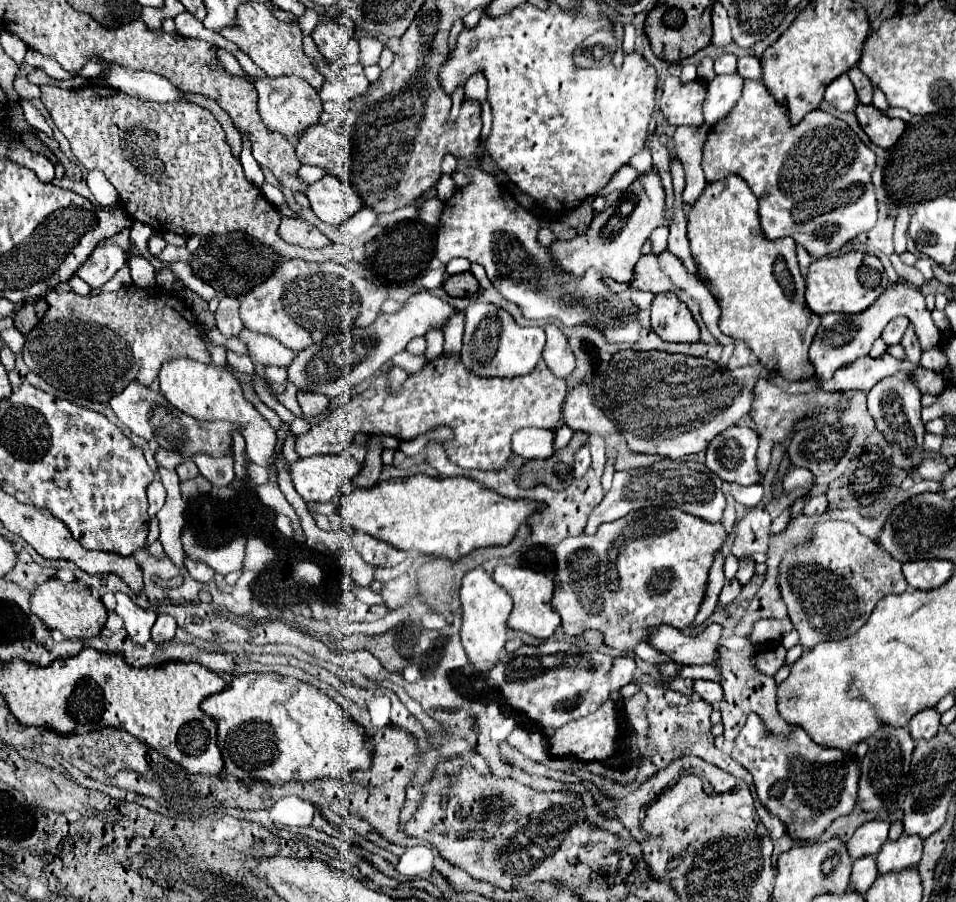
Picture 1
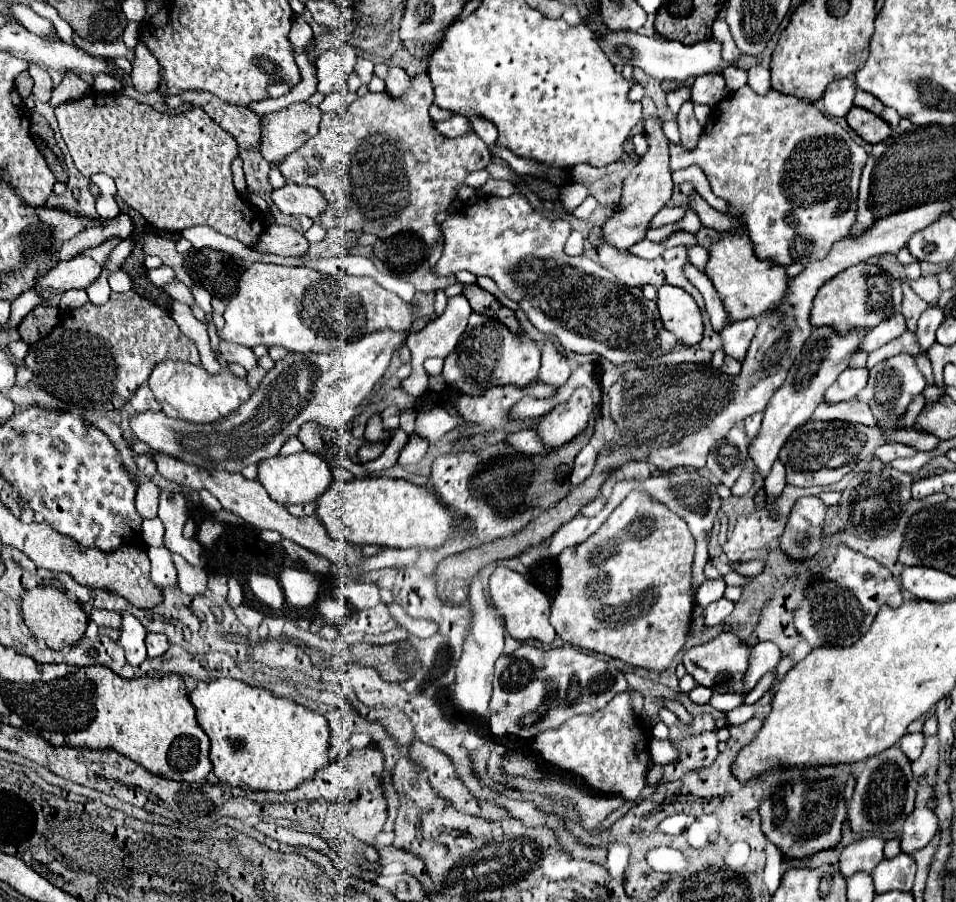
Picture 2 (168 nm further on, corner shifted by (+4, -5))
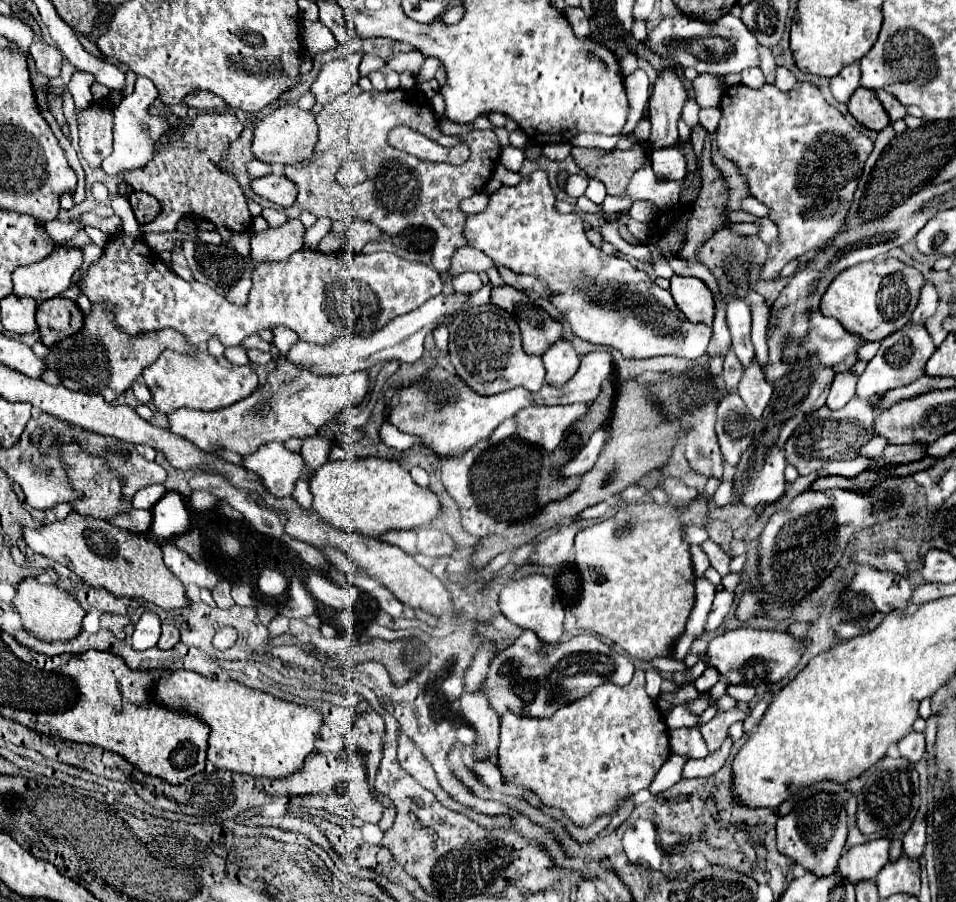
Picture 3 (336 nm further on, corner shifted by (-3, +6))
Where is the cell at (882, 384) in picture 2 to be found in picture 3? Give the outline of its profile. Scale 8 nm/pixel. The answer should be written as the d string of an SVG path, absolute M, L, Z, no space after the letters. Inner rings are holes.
M923 322L919 324L909 324L897 332L893 332L891 336L887 336L875 358L867 364L865 372L859 376L859 382L857 382L857 392L855 396L857 398L867 398L867 388L869 386L879 386L879 388L897 388L897 386L907 386L911 382L915 382L919 376L925 374L925 364L927 360L933 356L935 352L935 346L933 346L933 340L925 328Z

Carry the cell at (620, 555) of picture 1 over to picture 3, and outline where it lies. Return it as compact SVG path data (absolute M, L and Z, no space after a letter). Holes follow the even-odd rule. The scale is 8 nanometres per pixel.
M667 478L663 482L663 490L669 492L673 504L667 504L667 506L661 506L661 504L647 504L647 502L639 502L639 504L631 504L623 510L619 510L613 518L609 520L603 520L591 528L585 528L581 530L577 536L575 536L575 564L579 568L579 574L581 574L581 594L579 594L579 600L577 604L571 608L571 614L577 618L577 624L579 628L585 628L589 632L595 632L607 640L611 640L615 646L619 646L621 650L625 650L629 656L637 658L637 660L651 660L655 656L671 656L673 652L673 644L677 642L677 638L685 632L685 622L693 610L693 602L695 602L695 574L693 574L693 564L691 564L691 554L689 554L689 544L681 538L681 512L683 512L683 504L691 504L697 496L697 490L693 488L693 492L681 482L681 480L675 480L675 478Z

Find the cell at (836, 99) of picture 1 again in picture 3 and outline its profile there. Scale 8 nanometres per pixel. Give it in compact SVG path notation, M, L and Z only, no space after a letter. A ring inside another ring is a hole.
M849 64L849 66L845 66L843 72L839 72L837 76L831 78L831 84L829 84L829 86L831 86L833 98L835 98L837 102L845 104L845 102L851 98L851 94L861 86L859 80L861 80L859 64Z

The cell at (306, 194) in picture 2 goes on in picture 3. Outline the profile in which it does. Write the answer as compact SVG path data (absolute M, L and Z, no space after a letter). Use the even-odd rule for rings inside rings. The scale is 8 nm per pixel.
M267 174L263 178L255 178L251 180L251 190L261 196L267 198L269 202L281 206L281 208L289 208L295 204L297 198L297 188L295 184L289 182L289 178L285 178L283 174Z

